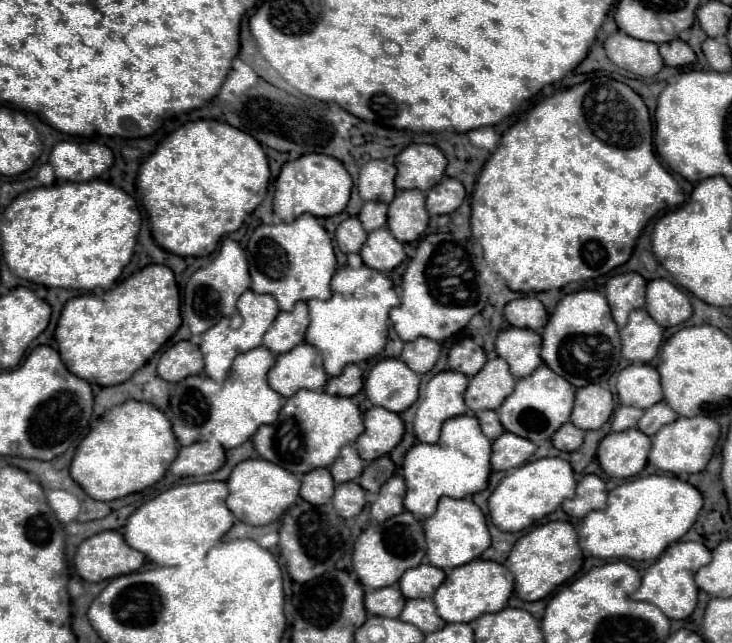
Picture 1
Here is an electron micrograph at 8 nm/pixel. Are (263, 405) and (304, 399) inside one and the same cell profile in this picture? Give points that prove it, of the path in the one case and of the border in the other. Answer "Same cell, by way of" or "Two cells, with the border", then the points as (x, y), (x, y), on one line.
Two cells, with the border (251, 440), (260, 427), (274, 424), (277, 421), (285, 400)

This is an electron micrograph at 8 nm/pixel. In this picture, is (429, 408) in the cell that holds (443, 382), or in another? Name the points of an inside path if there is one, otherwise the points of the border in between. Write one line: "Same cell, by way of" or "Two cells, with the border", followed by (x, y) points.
Same cell, by way of (434, 392)

